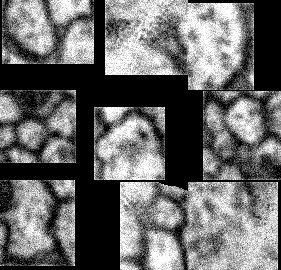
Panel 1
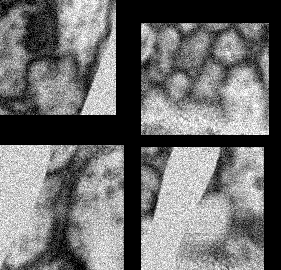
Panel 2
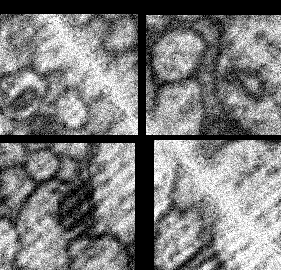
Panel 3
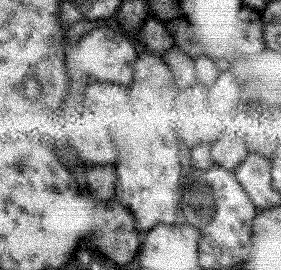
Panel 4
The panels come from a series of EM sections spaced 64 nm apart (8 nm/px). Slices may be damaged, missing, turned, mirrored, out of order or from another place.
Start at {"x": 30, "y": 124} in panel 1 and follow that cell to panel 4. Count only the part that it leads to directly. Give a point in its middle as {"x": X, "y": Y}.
{"x": 229, "y": 152}

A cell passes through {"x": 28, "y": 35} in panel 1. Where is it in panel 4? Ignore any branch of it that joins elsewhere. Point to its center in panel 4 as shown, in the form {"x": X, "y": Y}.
{"x": 112, "y": 230}

